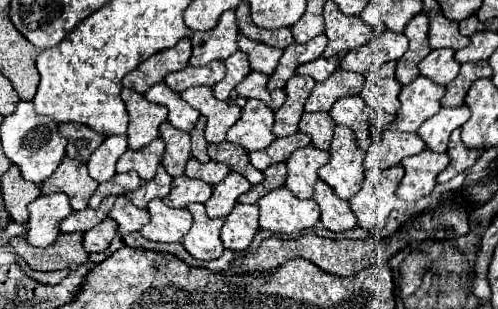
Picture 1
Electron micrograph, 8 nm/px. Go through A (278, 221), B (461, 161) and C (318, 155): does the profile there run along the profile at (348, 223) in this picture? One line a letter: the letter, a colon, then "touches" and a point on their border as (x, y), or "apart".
A: touches (319, 209)
B: apart
C: touches (314, 187)

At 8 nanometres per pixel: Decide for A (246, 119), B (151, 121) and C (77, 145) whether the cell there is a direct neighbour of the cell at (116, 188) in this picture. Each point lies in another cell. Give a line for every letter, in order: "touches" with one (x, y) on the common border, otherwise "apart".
A: apart
B: apart
C: apart

